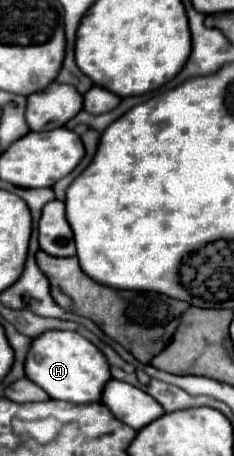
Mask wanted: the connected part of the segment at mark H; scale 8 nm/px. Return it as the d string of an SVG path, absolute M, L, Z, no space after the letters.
M46 331L40 339L32 339L24 371L28 379L48 391L50 399L70 401L76 405L100 401L102 389L110 379L106 357L86 337L74 331Z

